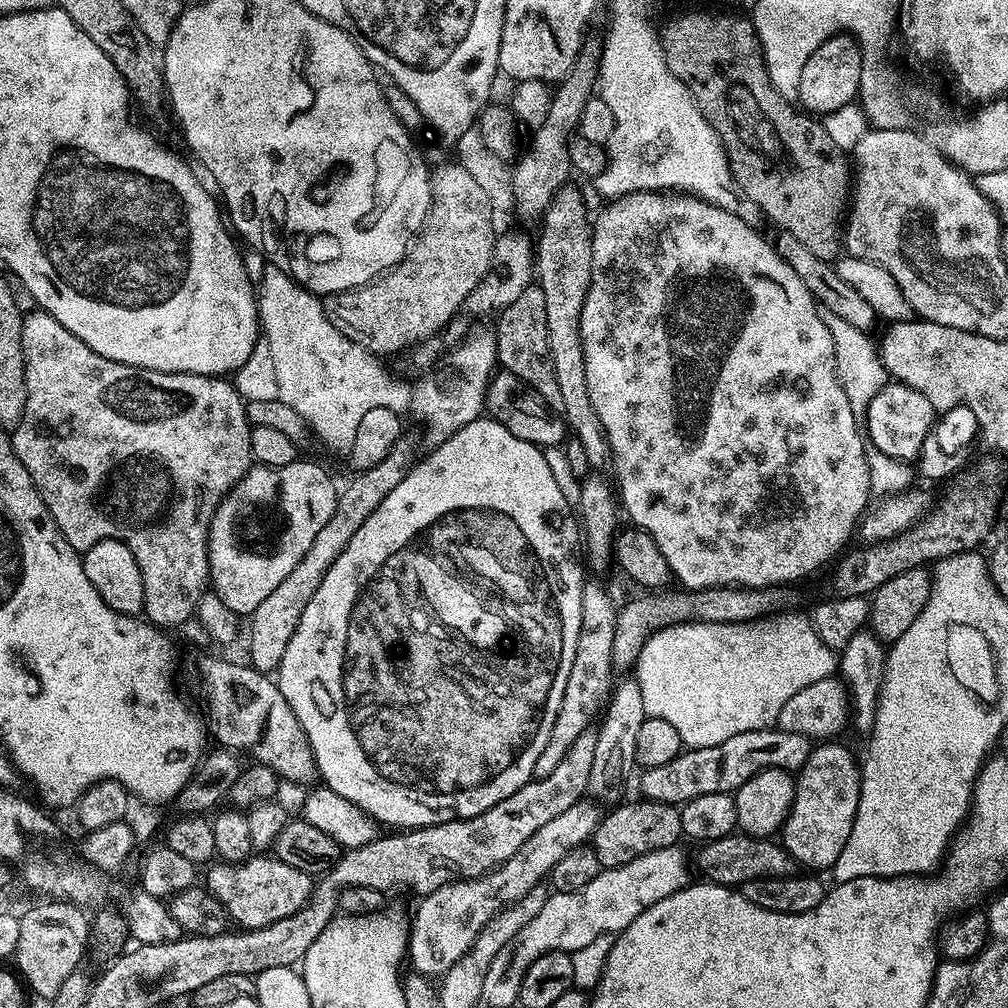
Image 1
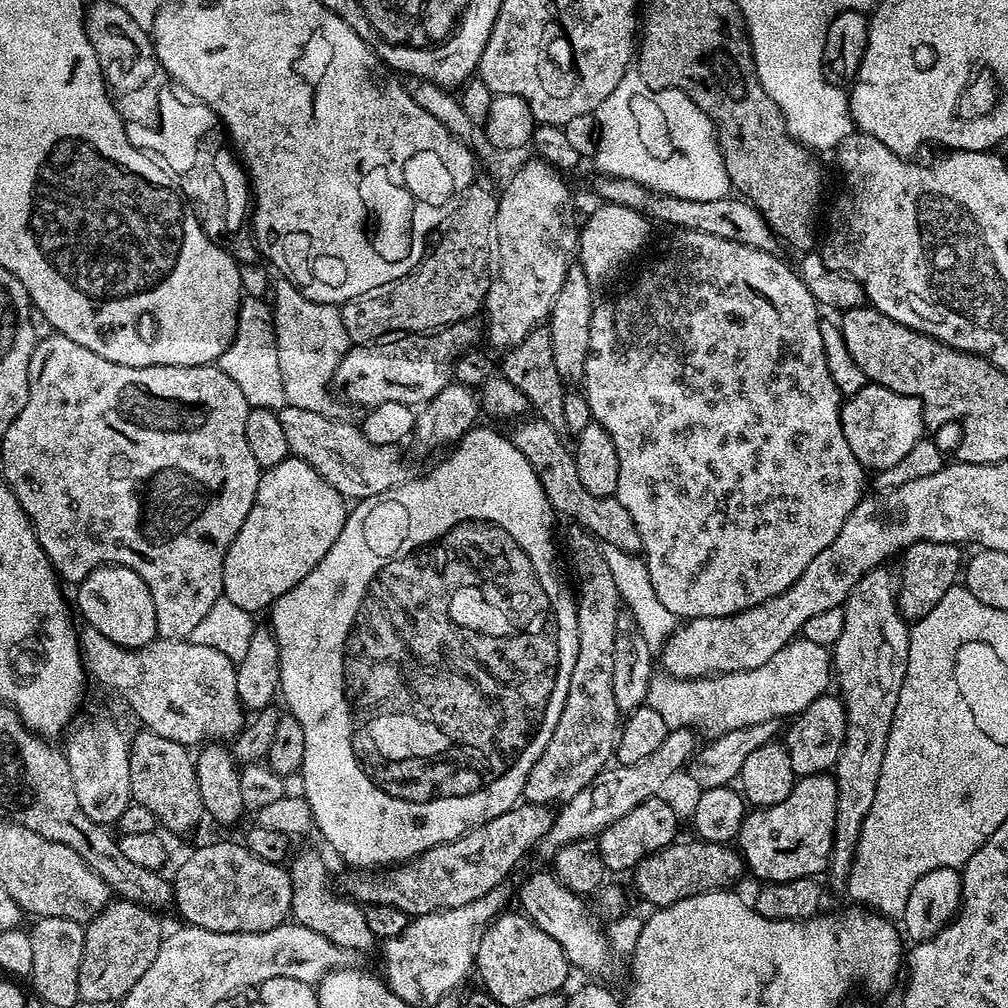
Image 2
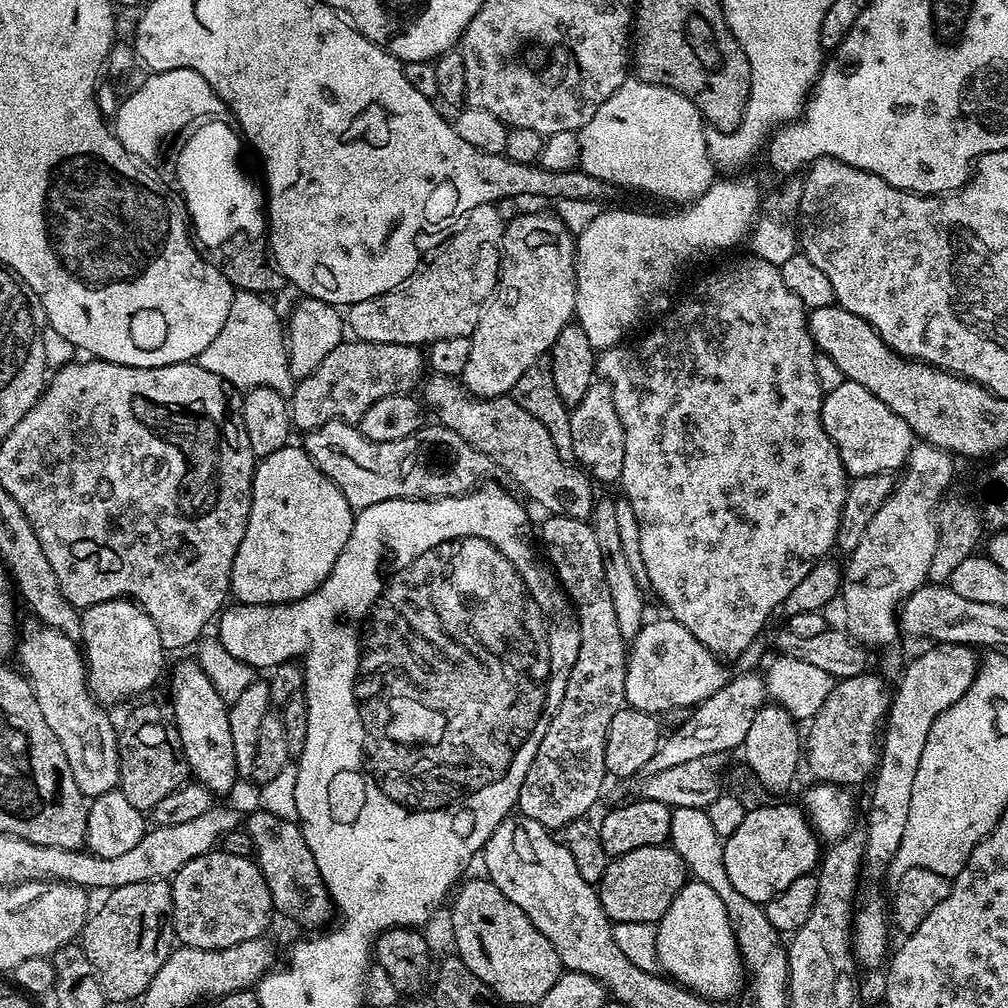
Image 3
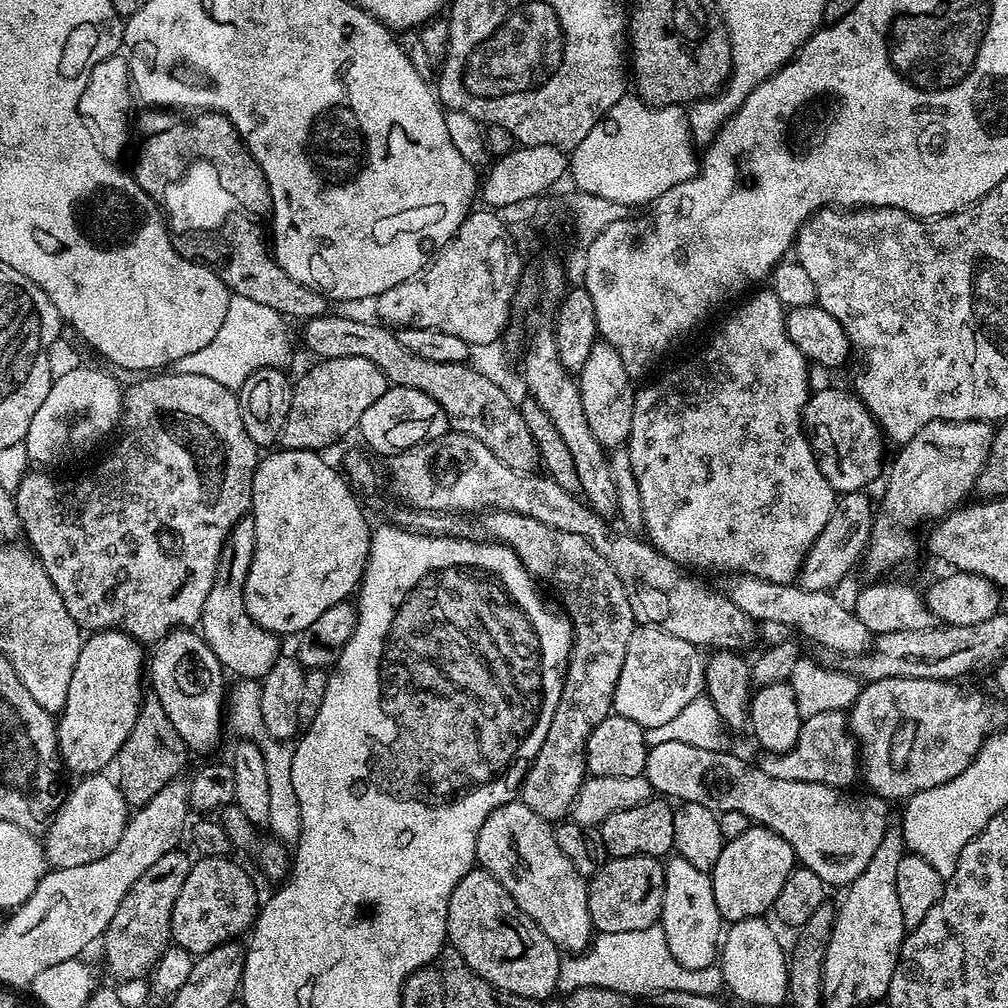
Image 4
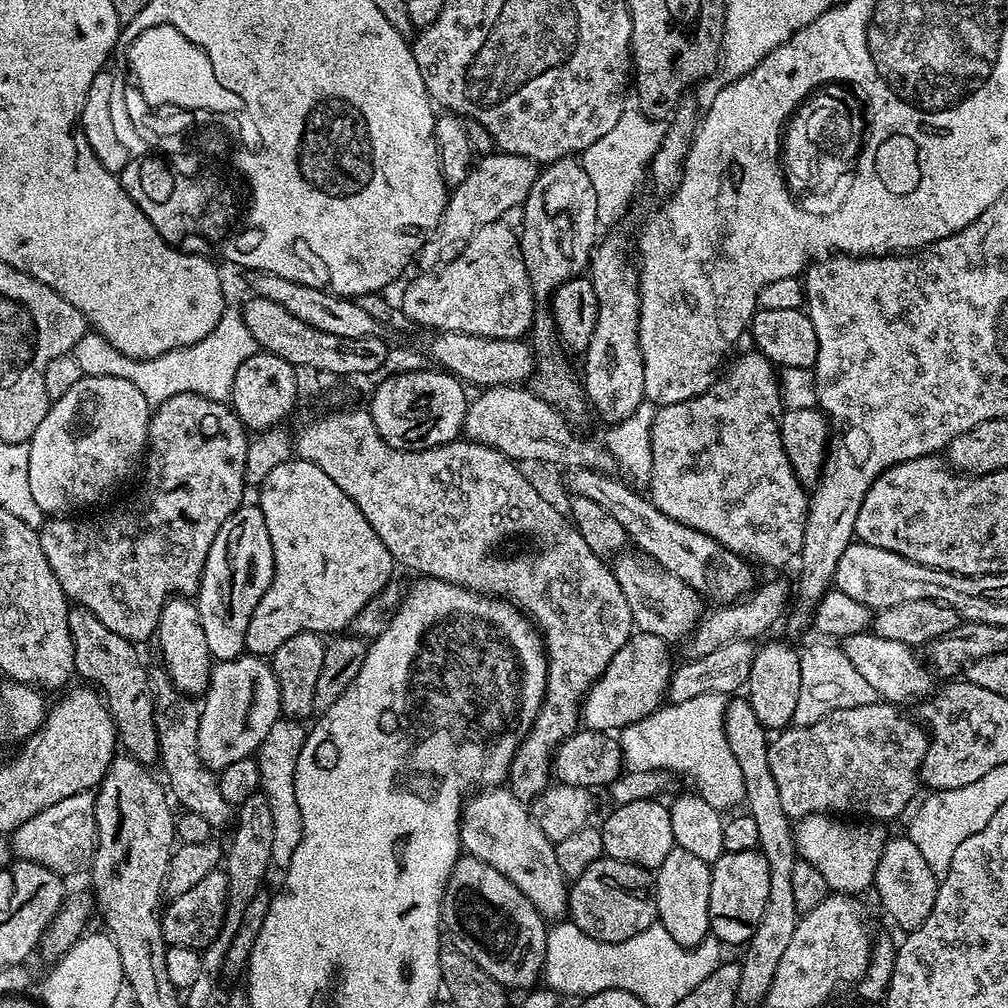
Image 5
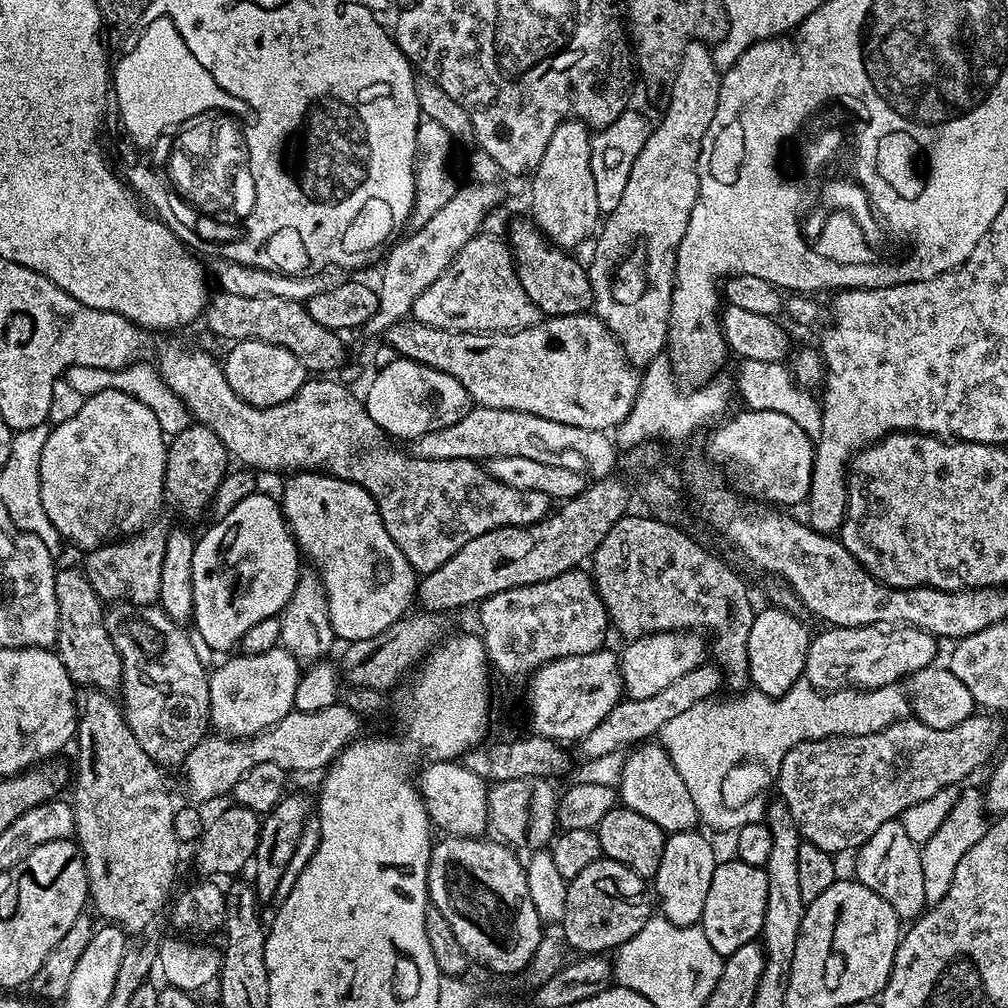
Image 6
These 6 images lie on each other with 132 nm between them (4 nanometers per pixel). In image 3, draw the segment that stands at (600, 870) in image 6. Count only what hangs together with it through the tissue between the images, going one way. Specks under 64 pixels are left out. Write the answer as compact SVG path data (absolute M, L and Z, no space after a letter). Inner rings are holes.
M642 846L622 854L608 865L606 874L600 880L598 891L602 910L606 910L613 924L642 922L656 924L666 914L670 902L674 902L682 886L690 879L688 867L670 846Z

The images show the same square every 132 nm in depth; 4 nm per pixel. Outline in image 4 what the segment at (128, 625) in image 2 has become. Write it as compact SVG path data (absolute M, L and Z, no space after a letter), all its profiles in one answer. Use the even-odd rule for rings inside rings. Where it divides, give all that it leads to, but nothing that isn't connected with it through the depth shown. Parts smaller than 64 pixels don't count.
M96 630L80 645L78 662L74 662L74 674L70 674L70 690L66 690L66 702L56 720L56 741L60 747L60 758L65 769L76 774L100 774L109 763L115 761L134 722L142 703L140 679L146 676L146 652L139 640L125 632L115 630Z

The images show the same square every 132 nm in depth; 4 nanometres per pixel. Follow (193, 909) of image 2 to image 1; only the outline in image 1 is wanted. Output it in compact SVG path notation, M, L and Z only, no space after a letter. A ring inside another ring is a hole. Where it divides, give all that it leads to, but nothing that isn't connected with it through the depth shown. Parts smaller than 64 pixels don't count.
M253 854L240 864L216 862L208 870L207 890L224 907L229 921L244 930L265 928L278 922L278 918L290 918L290 914L308 903L314 887L309 873L294 869L268 854Z

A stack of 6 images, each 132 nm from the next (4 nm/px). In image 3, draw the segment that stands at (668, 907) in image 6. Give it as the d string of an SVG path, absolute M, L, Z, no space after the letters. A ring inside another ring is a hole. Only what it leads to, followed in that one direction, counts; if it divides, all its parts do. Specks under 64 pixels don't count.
M689 879L656 924L656 959L675 983L713 1002L734 995L746 980L726 906L701 880Z

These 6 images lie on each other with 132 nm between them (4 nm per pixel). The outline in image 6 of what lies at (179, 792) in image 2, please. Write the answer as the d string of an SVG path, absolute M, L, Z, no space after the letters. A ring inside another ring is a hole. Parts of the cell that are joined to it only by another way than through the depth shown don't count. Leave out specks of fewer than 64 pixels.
M61 567L54 578L54 594L58 598L58 634L54 651L62 666L77 686L91 686L96 690L116 690L122 678L122 658L109 638L104 614L105 601L83 571Z

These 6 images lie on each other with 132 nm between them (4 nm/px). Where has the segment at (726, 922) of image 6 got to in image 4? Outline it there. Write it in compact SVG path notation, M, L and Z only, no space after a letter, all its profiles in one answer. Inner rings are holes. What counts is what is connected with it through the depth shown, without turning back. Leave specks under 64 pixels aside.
M750 826L746 834L738 834L738 838L727 841L710 873L714 902L718 906L721 921L763 917L764 911L767 908L769 911L775 905L786 878L790 878L797 864L790 842L763 826Z

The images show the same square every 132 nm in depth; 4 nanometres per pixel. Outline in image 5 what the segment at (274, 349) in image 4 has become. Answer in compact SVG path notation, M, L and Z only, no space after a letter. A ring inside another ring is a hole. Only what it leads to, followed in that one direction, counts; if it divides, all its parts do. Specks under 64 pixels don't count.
M232 306L225 307L222 318L206 338L194 342L190 346L182 346L170 350L166 354L158 354L158 358L149 360L135 360L110 346L106 338L95 330L84 333L82 338L76 340L70 355L83 375L86 376L109 376L110 378L126 378L148 400L149 405L155 406L166 402L174 394L202 394L211 400L228 402L232 399L232 387L234 386L234 374L238 374L238 366L246 362L258 350L254 334L246 330L241 309Z

